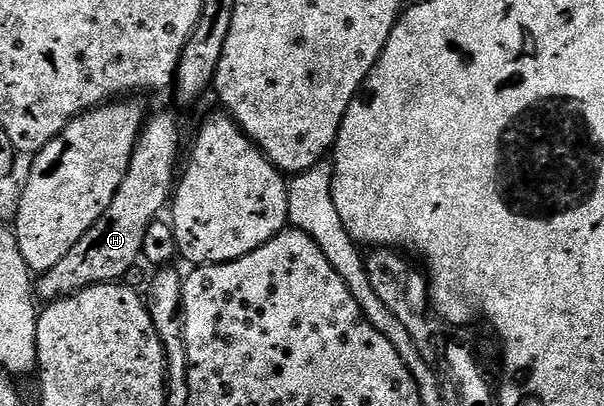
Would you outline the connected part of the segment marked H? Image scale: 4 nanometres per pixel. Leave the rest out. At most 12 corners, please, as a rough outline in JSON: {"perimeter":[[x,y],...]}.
{"perimeter":[[141,127],[111,207],[51,271],[42,302],[128,278],[166,212],[181,129]]}

